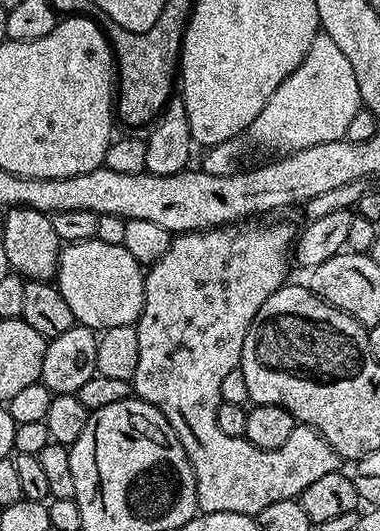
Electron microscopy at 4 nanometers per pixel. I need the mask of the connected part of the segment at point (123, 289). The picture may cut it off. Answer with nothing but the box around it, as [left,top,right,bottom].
[57,237,144,332]

